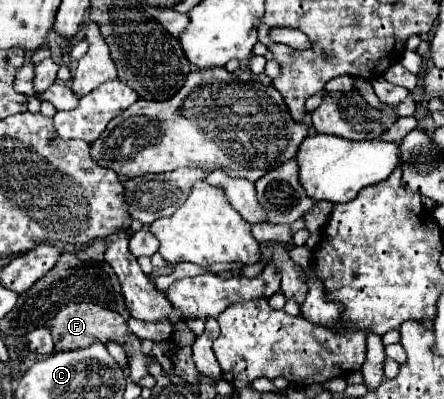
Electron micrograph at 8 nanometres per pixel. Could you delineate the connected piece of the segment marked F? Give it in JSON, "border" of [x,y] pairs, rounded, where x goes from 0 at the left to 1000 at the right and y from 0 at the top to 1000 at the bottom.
{"border":[[[158,759],[140,779],[131,779],[131,789],[122,799],[113,799],[104,815],[117,830],[117,850],[122,850],[122,865],[126,865],[131,880],[158,880],[158,875],[198,870],[212,855],[243,860],[248,850],[257,850],[279,870],[284,885],[293,885],[293,950],[306,960],[333,935],[333,925],[329,925],[333,900],[315,885],[315,850],[302,835],[293,835],[284,805],[261,779],[234,774],[234,769],[207,764],[207,759]]]}

